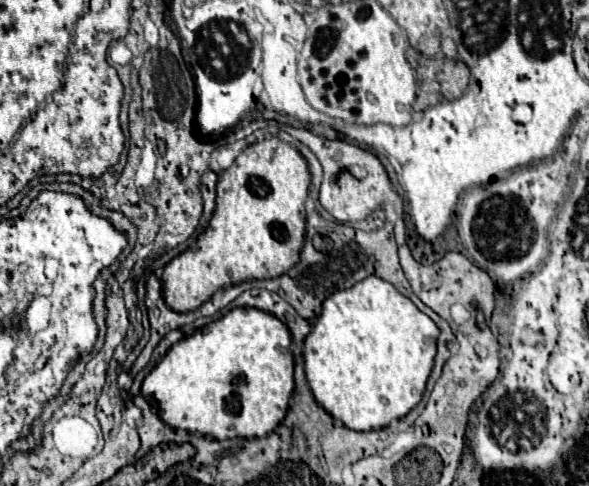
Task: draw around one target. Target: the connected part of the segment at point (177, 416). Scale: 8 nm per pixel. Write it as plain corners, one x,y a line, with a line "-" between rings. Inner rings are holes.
238,307
228,311
224,317
220,317
218,321
212,321
210,325
206,325
204,329
200,329
198,333
194,333
192,337
186,337
182,341
178,341
168,353
166,357
152,369
152,373
144,379
142,383
142,393
144,397
152,397
158,401
160,405
160,417
166,425
174,427
174,429
186,429
190,433
202,433
202,435
210,435
214,439
232,439
232,437
264,437
268,435
276,425
282,423
282,419
286,417
288,411
288,401
290,395
294,391
294,359
290,353
290,331
288,327
274,315
264,313
260,309
252,309
252,307

